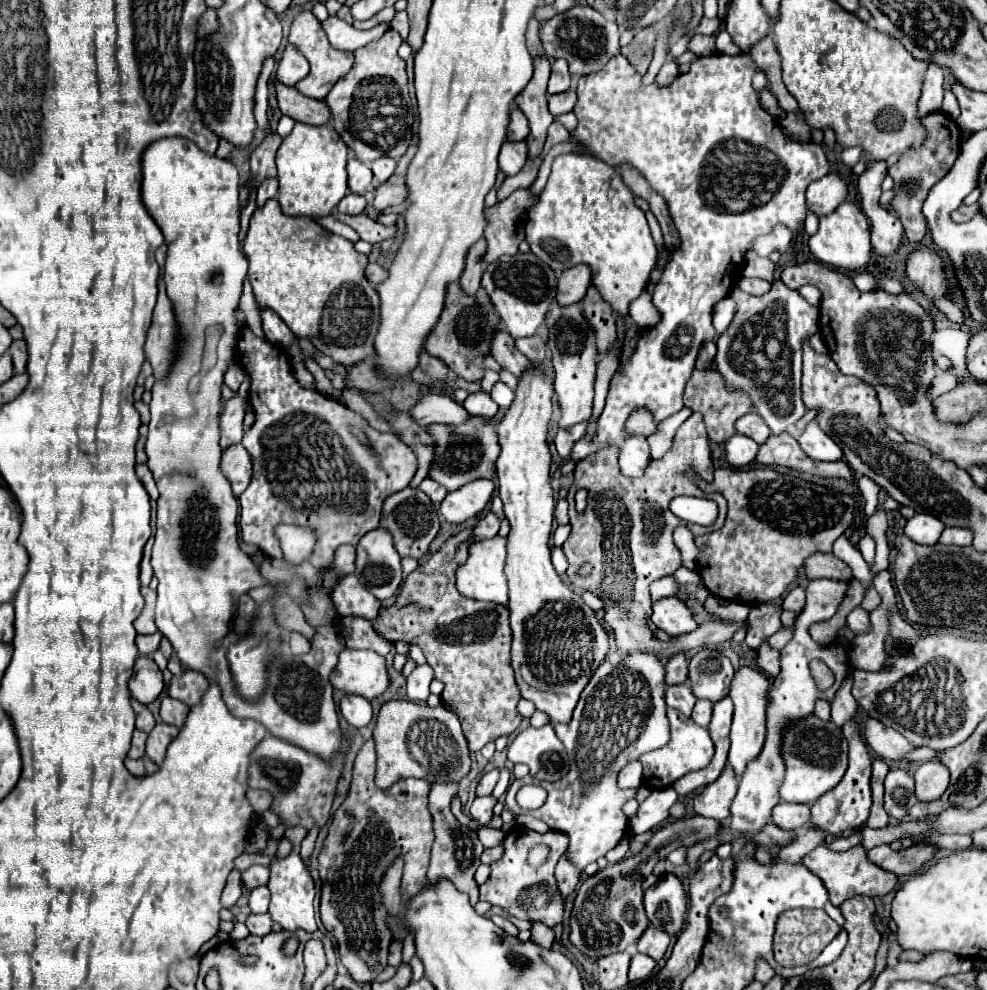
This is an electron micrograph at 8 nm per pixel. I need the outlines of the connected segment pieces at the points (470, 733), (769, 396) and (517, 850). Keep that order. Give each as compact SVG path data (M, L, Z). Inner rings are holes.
M472 529L460 531L430 557L422 567L412 571L398 595L396 613L380 613L372 623L388 641L418 643L434 669L436 679L444 683L442 705L458 715L470 751L480 751L486 743L510 735L522 721L516 711L520 691L510 665L512 629L504 605L480 605L466 599L456 589L456 567L468 557Z
M780 279L762 296L749 295L734 285L728 297L736 301L736 313L716 341L716 371L724 377L728 391L742 391L750 397L752 411L766 421L772 433L782 433L806 413L800 397L802 343L820 331L820 311Z
M520 825L512 827L504 839L504 857L490 865L490 877L484 885L480 885L480 899L502 907L512 917L528 919L532 923L544 923L548 927L558 925L564 915L564 899L562 899L556 879L554 879L554 867L556 867L560 855L566 853L566 849L568 849L568 839L566 839L566 835L562 835L558 831L536 833L536 831L530 831ZM536 843L544 843L550 847L548 861L538 869L534 869L526 863L528 849Z

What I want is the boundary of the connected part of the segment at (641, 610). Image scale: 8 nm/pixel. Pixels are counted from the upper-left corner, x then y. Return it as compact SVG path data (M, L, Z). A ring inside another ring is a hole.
M692 413L676 431L674 443L670 451L662 459L650 459L644 475L640 479L630 479L620 473L618 467L618 447L606 445L600 451L588 455L586 459L576 463L574 469L574 485L568 491L570 503L570 535L564 541L562 549L570 561L566 569L566 577L572 585L596 593L596 597L604 603L604 621L614 631L616 647L622 653L632 651L652 651L662 661L668 661L672 655L680 651L688 651L694 647L716 647L720 641L730 639L742 623L724 623L724 621L706 621L696 631L684 633L670 641L658 641L648 627L648 619L652 615L652 599L648 585L660 577L672 575L680 565L680 551L672 541L672 533L678 525L688 525L694 535L706 535L724 525L726 519L726 499L720 493L704 493L698 489L692 477L686 473L692 471L704 481L714 479L714 467L710 457L710 439L706 435L706 427L702 415ZM578 489L588 489L586 509L582 513L574 507L574 495ZM678 495L704 497L718 503L718 519L710 527L690 525L680 521L670 511L670 501ZM582 563L592 563L594 569L588 577L576 575Z

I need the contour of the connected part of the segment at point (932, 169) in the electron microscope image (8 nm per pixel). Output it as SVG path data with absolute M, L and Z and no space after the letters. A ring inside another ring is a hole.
M930 113L924 117L924 125L928 129L928 137L922 145L922 151L916 151L914 155L906 155L906 159L898 159L892 167L890 167L890 175L894 179L894 197L890 201L894 213L898 215L898 219L904 225L904 233L908 237L908 241L922 241L922 237L926 235L926 219L922 215L922 203L928 195L928 191L932 189L934 183L938 183L954 165L958 151L960 151L960 131L956 129L958 137L952 139L950 143L950 119L944 113Z

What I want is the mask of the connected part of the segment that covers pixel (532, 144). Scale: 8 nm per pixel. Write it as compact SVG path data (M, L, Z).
M534 57L534 77L516 97L516 105L530 123L530 133L526 137L530 157L542 151L546 131L554 121L554 117L548 111L548 91L546 91L548 77L550 77L550 61L546 57Z

